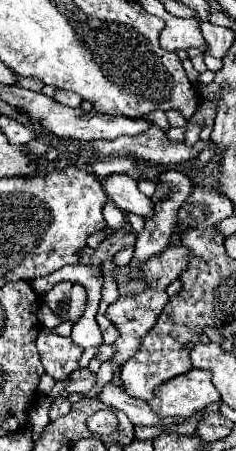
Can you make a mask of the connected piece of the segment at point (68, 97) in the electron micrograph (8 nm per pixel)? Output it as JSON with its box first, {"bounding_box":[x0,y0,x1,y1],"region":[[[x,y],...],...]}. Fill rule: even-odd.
{"bounding_box":[53,89,81,107],"region":[[[57,89],[55,95],[53,95],[53,99],[55,99],[57,103],[61,103],[61,105],[67,105],[67,107],[79,107],[79,105],[81,105],[81,99],[79,99],[75,93],[63,91],[63,89]]]}

